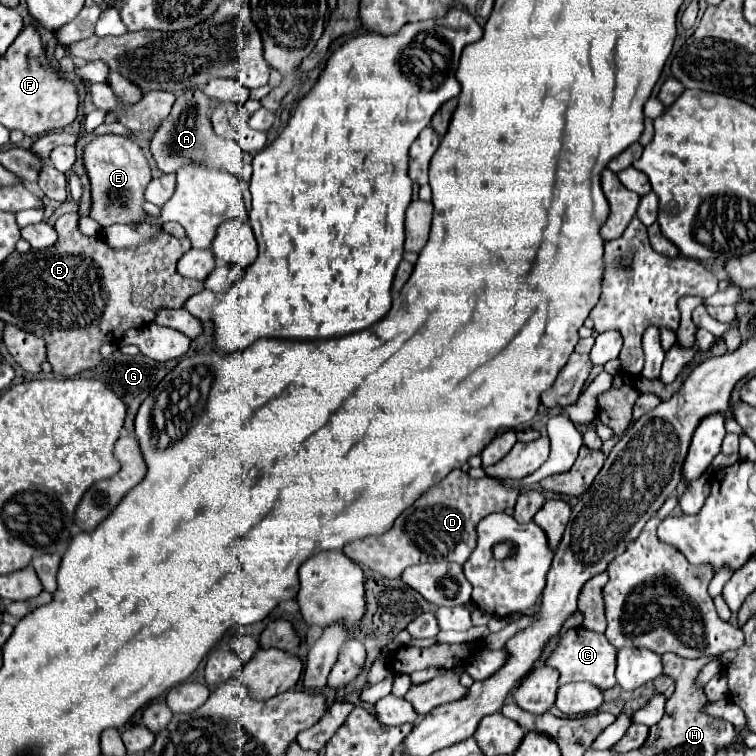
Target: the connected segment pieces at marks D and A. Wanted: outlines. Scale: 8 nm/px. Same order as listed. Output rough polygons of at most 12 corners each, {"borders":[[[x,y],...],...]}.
{"borders":[[[452,470],[380,536],[344,554],[398,578],[464,564],[476,524],[520,492]],[[202,90],[176,98],[150,144],[164,174],[188,162],[244,166],[236,142],[214,134]]]}

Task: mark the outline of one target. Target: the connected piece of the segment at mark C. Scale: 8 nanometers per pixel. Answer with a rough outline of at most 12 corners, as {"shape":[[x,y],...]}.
{"shape":[[572,628],[548,666],[560,684],[616,686],[616,648]]}

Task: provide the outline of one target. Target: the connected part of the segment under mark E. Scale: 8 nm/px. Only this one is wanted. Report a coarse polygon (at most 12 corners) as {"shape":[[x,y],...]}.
{"shape":[[118,134],[96,136],[82,158],[92,220],[138,224],[152,170]]}

